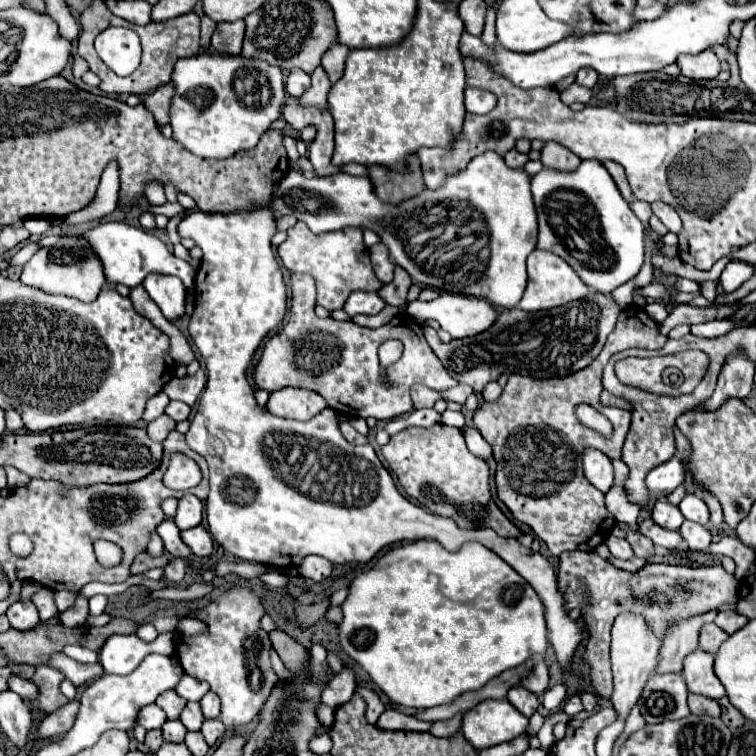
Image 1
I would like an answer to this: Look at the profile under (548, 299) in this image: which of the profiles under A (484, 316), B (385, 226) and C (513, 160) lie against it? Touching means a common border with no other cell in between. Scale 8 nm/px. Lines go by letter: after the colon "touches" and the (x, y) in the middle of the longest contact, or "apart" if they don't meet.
A: apart
B: touches (526, 276)
C: apart

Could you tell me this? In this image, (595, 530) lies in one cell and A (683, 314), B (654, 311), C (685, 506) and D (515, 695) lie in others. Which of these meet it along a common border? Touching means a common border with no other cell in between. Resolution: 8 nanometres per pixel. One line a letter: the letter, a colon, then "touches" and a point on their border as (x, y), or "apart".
A: touches (661, 331)
B: touches (649, 316)
C: apart
D: apart

